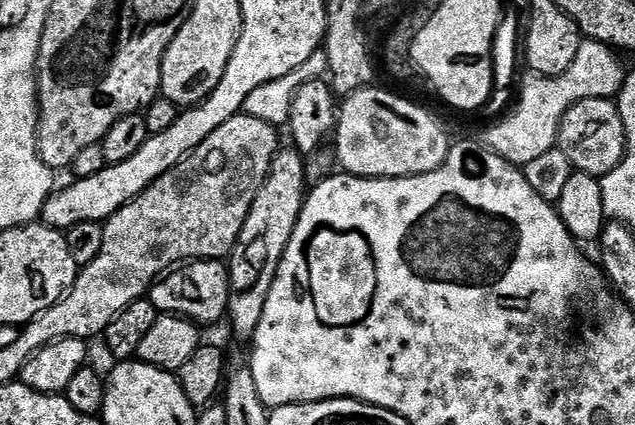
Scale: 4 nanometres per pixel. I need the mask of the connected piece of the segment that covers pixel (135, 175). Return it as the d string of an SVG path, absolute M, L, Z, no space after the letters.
M205 104L183 108L178 114L176 123L172 123L168 131L160 131L150 136L144 147L140 147L140 151L132 155L132 159L124 159L124 163L107 165L104 171L91 177L71 180L72 183L67 189L59 188L46 200L41 220L52 228L63 231L70 229L76 223L89 221L104 223L113 213L120 211L120 207L136 199L151 183L164 176L172 167L179 165L193 149L204 143L208 132L206 108Z

